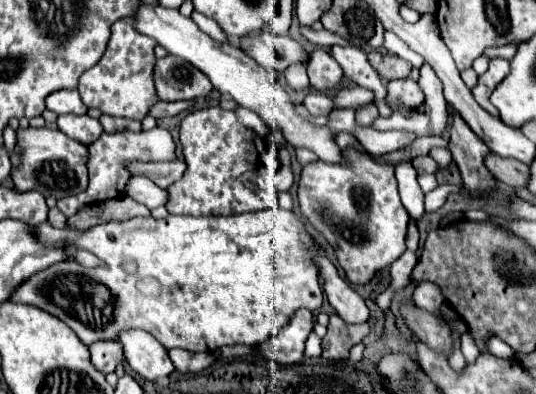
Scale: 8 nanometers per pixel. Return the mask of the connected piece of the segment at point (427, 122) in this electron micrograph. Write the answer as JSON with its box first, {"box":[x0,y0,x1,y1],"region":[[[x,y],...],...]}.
{"box":[373,63,448,135],"region":[[[424,63],[418,73],[418,85],[424,93],[422,112],[412,109],[409,116],[398,111],[389,117],[379,116],[373,124],[374,129],[412,131],[414,135],[440,135],[448,127],[448,103],[442,95],[442,83],[438,75],[428,63]]]}

